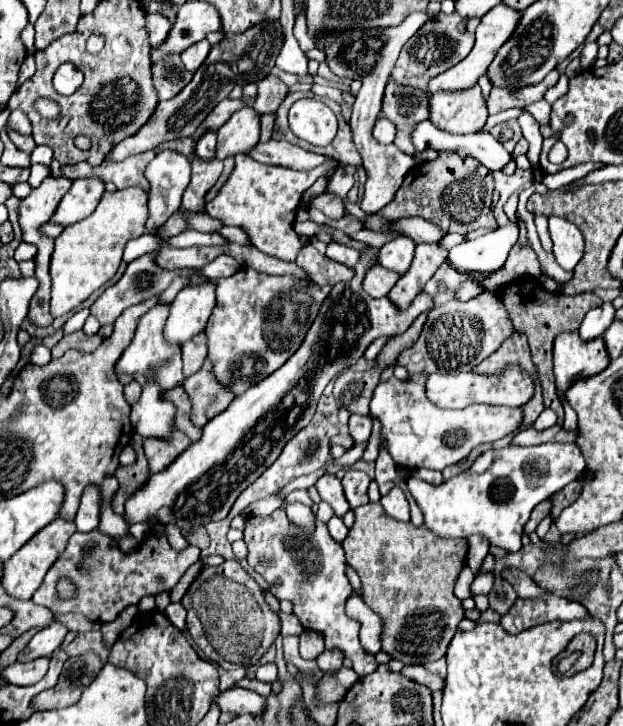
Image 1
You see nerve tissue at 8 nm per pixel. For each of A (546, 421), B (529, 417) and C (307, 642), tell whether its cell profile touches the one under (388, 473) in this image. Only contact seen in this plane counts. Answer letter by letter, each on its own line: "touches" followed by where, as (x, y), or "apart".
A: apart
B: apart
C: apart

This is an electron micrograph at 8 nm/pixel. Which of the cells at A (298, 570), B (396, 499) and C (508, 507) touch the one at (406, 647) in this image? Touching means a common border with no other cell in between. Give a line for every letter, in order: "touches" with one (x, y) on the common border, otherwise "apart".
A: touches (344, 553)
B: touches (390, 516)
C: touches (443, 537)

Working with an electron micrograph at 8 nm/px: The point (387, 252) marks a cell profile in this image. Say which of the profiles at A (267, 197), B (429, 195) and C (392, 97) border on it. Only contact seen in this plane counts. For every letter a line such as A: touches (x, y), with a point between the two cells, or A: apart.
A: apart
B: apart
C: apart

